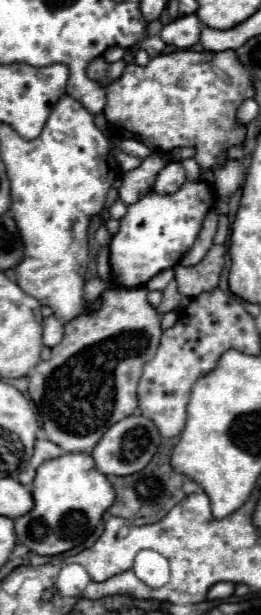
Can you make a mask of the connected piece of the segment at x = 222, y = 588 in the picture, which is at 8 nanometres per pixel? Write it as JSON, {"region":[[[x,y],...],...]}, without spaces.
{"region":[[[218,583],[210,589],[208,599],[228,599],[234,593],[234,587],[236,585],[230,585],[230,583]]]}

